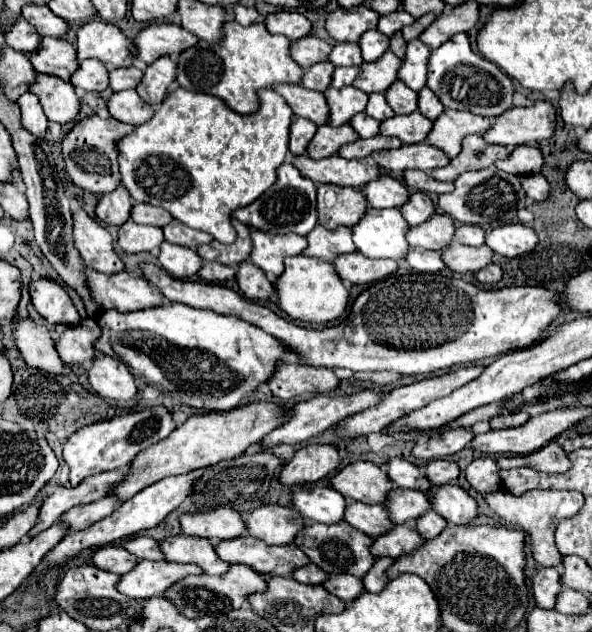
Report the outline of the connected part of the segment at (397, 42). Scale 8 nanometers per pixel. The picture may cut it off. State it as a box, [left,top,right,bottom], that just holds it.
[391,31,407,59]

